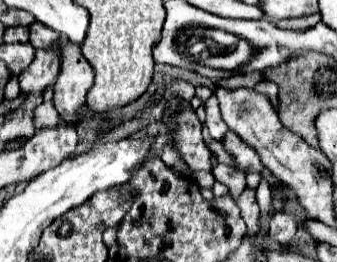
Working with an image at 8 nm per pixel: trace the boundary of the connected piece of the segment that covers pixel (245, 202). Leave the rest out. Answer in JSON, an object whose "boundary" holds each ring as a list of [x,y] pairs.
{"boundary":[[[245,187],[245,191],[237,197],[237,205],[241,209],[241,217],[247,223],[247,237],[255,237],[259,229],[259,205],[255,199],[255,189]]]}

